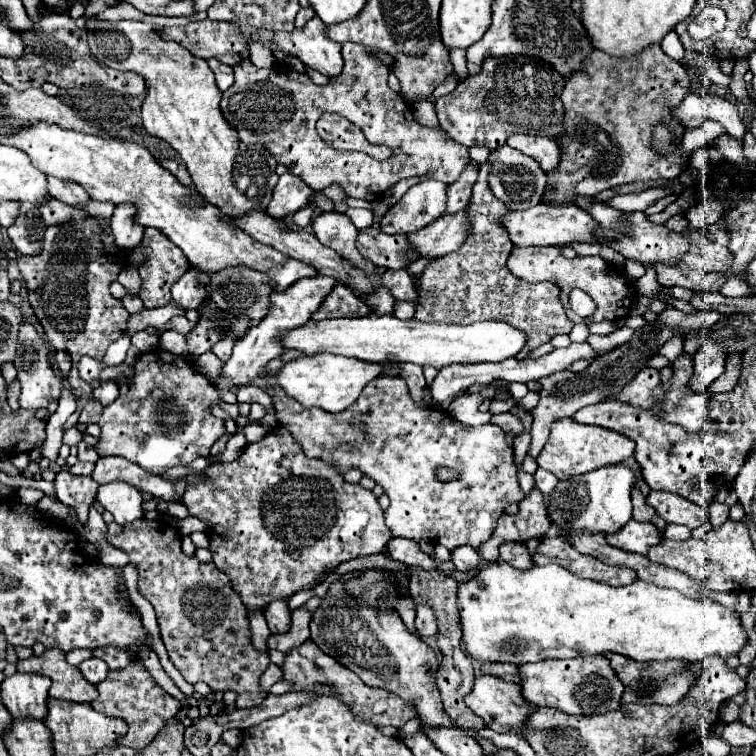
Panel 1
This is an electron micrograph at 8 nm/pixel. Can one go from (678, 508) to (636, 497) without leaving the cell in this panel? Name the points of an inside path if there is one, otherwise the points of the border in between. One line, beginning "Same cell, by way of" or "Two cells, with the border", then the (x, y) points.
Two cells, with the border (646, 497), (647, 503), (651, 507), (653, 507), (653, 509), (656, 511), (656, 514), (659, 515), (661, 519), (663, 519), (666, 525)

